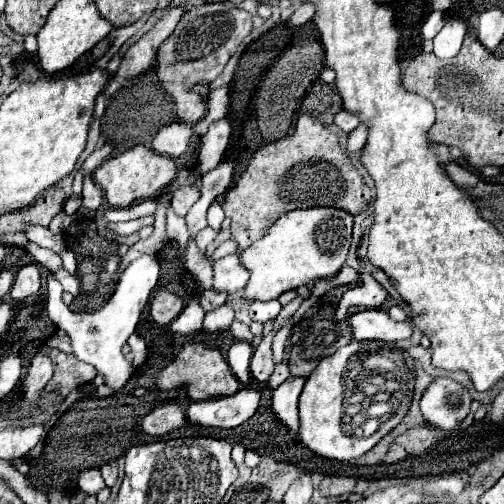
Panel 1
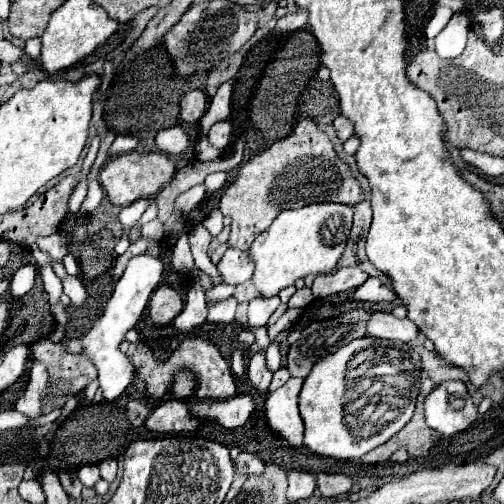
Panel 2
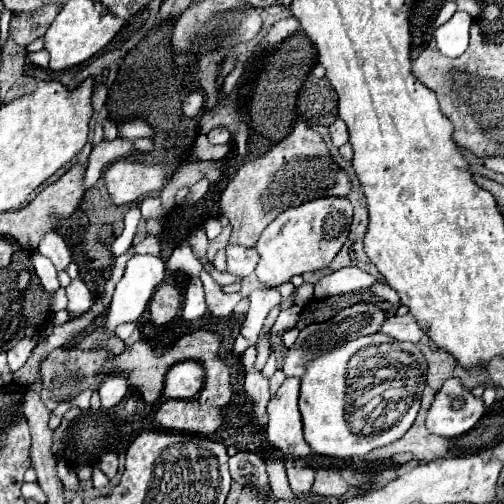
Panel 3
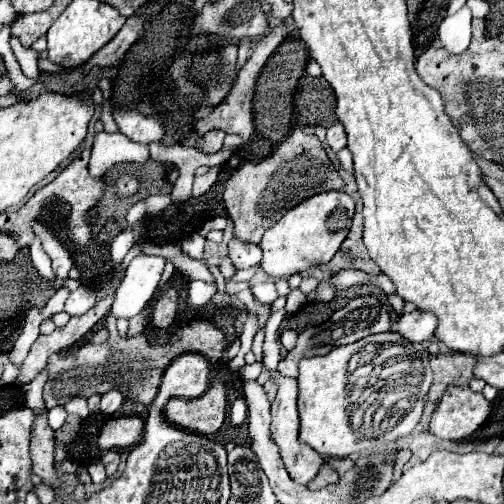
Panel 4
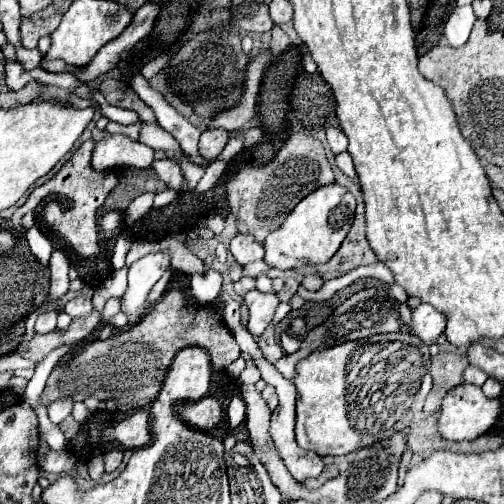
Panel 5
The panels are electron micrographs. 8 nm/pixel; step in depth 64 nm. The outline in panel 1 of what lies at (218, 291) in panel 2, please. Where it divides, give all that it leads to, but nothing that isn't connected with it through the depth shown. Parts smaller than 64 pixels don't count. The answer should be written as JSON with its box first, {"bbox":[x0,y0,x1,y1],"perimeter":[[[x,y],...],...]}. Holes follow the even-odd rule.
{"bbox":[200,290,228,312],"perimeter":[[[206,290],[200,298],[200,304],[206,308],[206,312],[222,306],[228,300],[228,292],[218,292],[218,290]]]}

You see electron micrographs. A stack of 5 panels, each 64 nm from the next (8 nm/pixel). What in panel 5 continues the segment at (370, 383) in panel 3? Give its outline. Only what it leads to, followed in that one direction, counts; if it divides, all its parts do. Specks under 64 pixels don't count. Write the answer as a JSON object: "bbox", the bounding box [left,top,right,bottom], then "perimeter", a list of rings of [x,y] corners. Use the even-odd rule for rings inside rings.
{"bbox":[296,332,432,456],"perimeter":[[[408,332],[374,334],[364,340],[350,340],[326,348],[322,346],[296,364],[296,442],[300,448],[312,450],[320,456],[342,456],[384,436],[392,436],[400,428],[410,428],[414,418],[422,412],[424,398],[432,388],[430,364],[428,346]]]}

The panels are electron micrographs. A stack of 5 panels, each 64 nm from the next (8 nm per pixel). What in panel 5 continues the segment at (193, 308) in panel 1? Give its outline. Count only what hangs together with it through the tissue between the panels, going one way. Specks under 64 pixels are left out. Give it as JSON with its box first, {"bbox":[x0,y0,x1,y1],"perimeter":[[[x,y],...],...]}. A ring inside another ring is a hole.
{"bbox":[190,266,222,302],"perimeter":[[[206,266],[204,274],[194,272],[190,276],[190,290],[198,302],[212,302],[218,298],[222,288],[222,274],[210,266]]]}

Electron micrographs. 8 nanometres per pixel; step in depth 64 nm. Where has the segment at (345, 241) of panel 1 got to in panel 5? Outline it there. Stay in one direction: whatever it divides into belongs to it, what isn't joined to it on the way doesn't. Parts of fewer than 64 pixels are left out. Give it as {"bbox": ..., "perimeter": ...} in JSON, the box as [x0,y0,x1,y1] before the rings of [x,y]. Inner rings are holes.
{"bbox":[264,182,356,270],"perimeter":[[[334,182],[316,188],[294,208],[294,212],[288,214],[288,218],[278,230],[268,234],[268,238],[264,240],[266,248],[264,260],[278,270],[328,262],[348,234],[354,220],[354,210],[356,210],[356,198],[340,184]]]}

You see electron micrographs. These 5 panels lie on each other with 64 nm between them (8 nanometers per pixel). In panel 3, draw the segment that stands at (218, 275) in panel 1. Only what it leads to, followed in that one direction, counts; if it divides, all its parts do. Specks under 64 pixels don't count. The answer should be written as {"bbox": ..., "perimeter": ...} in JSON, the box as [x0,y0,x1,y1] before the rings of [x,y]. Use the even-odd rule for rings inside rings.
{"bbox":[226,244,260,276],"perimeter":[[[228,244],[226,254],[228,254],[228,272],[236,276],[250,276],[260,260],[256,248],[246,248],[238,244]]]}

